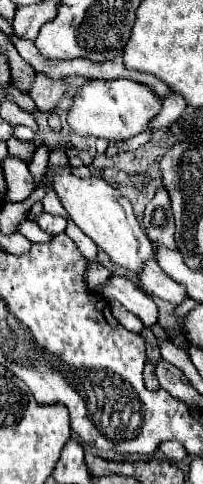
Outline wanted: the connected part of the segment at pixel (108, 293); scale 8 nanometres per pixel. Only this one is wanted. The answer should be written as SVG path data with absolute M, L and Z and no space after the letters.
M112 276L108 284L100 290L100 294L106 300L118 300L122 306L126 306L126 310L136 314L148 328L158 322L156 302L124 276Z

